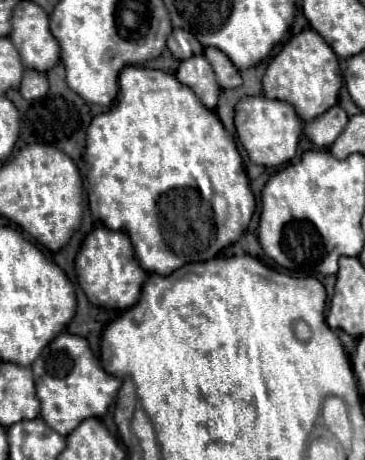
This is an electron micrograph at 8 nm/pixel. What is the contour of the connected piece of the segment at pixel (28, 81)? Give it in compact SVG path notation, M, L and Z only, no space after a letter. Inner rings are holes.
M25 70L23 72L23 80L19 86L19 92L23 98L27 100L37 100L43 98L47 94L47 76L43 72L37 70Z

